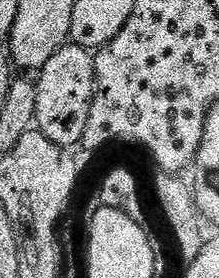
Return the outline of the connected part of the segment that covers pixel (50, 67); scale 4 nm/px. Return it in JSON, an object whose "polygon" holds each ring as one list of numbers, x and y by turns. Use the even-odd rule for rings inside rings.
{"polygon":[[71,42,60,44,58,54,42,66,35,77,36,122,35,127,45,141,58,146,74,146,81,143,86,122,90,120,95,100,97,81,95,55,89,49]]}

